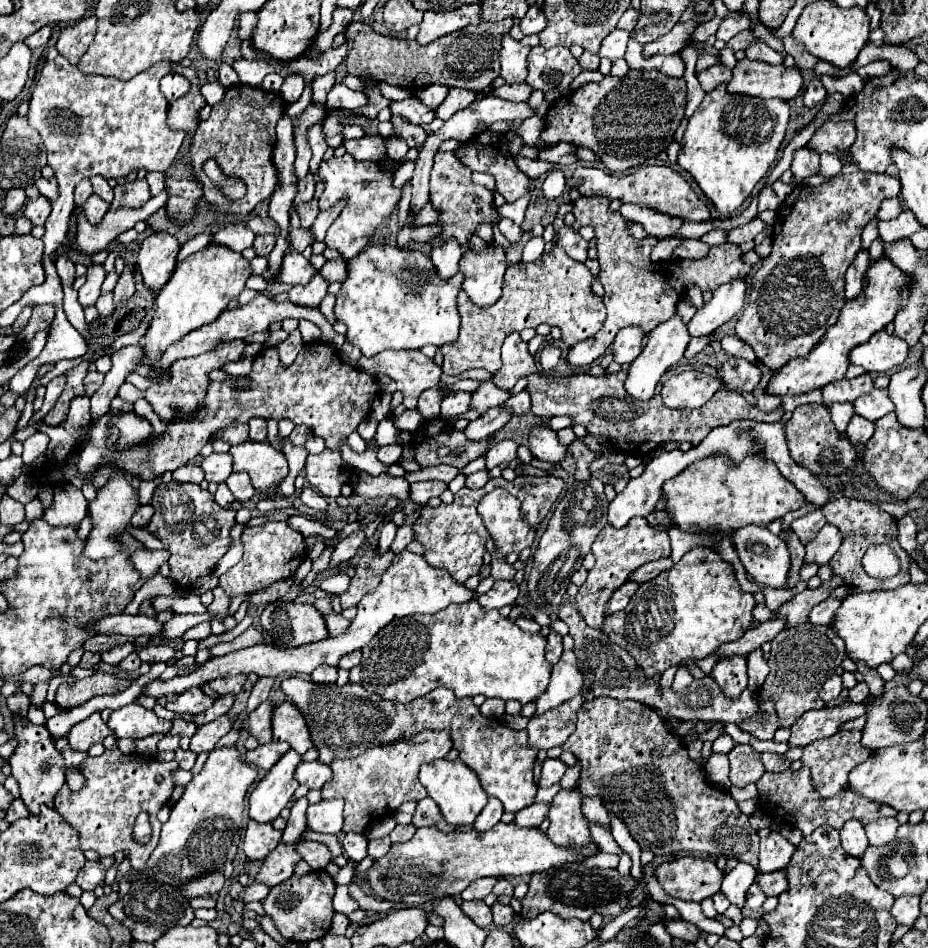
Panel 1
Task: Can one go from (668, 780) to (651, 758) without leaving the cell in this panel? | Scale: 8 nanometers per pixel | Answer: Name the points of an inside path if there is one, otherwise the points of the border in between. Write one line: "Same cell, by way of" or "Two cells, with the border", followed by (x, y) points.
Same cell, by way of (665, 765)

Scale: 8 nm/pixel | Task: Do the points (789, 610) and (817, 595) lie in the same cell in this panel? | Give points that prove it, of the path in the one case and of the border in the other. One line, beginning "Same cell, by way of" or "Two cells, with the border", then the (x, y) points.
Same cell, by way of (802, 602)

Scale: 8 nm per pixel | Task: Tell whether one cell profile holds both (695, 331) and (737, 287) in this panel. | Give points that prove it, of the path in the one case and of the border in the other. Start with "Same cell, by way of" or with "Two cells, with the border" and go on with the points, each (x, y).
Same cell, by way of (717, 307)

